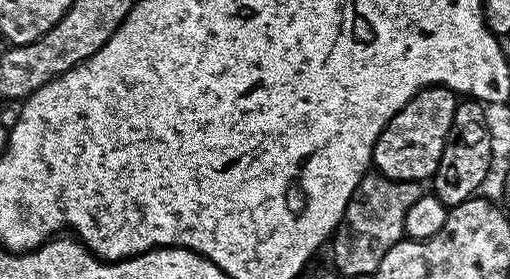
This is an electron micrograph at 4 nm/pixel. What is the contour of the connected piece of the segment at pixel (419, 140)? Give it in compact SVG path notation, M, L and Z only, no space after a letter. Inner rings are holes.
M434 86L414 94L407 106L396 112L379 134L373 147L372 167L392 180L428 181L439 166L458 103L458 93L450 88Z

